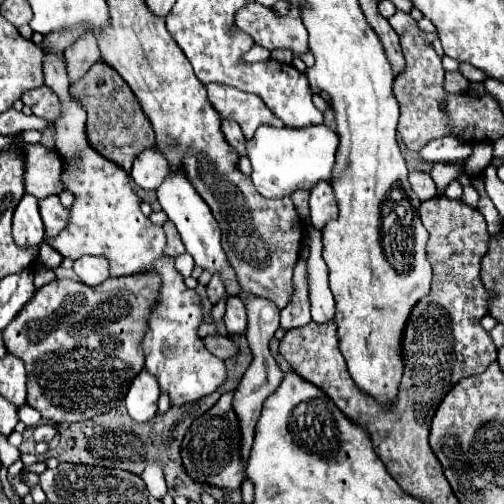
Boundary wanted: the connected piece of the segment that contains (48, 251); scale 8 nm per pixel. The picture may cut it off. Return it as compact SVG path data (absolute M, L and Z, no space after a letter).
M42 243L40 245L40 261L42 261L42 265L44 265L44 269L56 269L60 263L62 263L62 257L58 255L58 251L54 251L48 243Z

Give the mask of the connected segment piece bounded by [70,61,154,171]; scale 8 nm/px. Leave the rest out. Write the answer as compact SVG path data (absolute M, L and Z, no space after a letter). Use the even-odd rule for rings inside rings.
M102 61L94 63L80 81L70 85L70 91L88 113L86 131L88 131L90 143L106 159L110 159L124 171L130 171L136 155L142 153L144 149L154 147L154 129L152 129L146 113L142 111L132 89L112 67L108 67Z

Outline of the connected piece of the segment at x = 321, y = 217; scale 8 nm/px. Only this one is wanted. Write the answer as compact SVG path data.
M320 181L312 191L310 191L310 225L316 227L318 231L322 231L322 227L334 219L334 215L338 213L336 203L334 203L334 195L332 195L332 187L326 181Z

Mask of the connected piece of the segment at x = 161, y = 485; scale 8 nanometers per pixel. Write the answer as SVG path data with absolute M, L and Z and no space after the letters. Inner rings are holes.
M148 461L144 473L142 473L142 479L148 487L148 491L156 497L156 499L162 499L162 495L166 493L166 481L164 481L164 467L160 461Z

